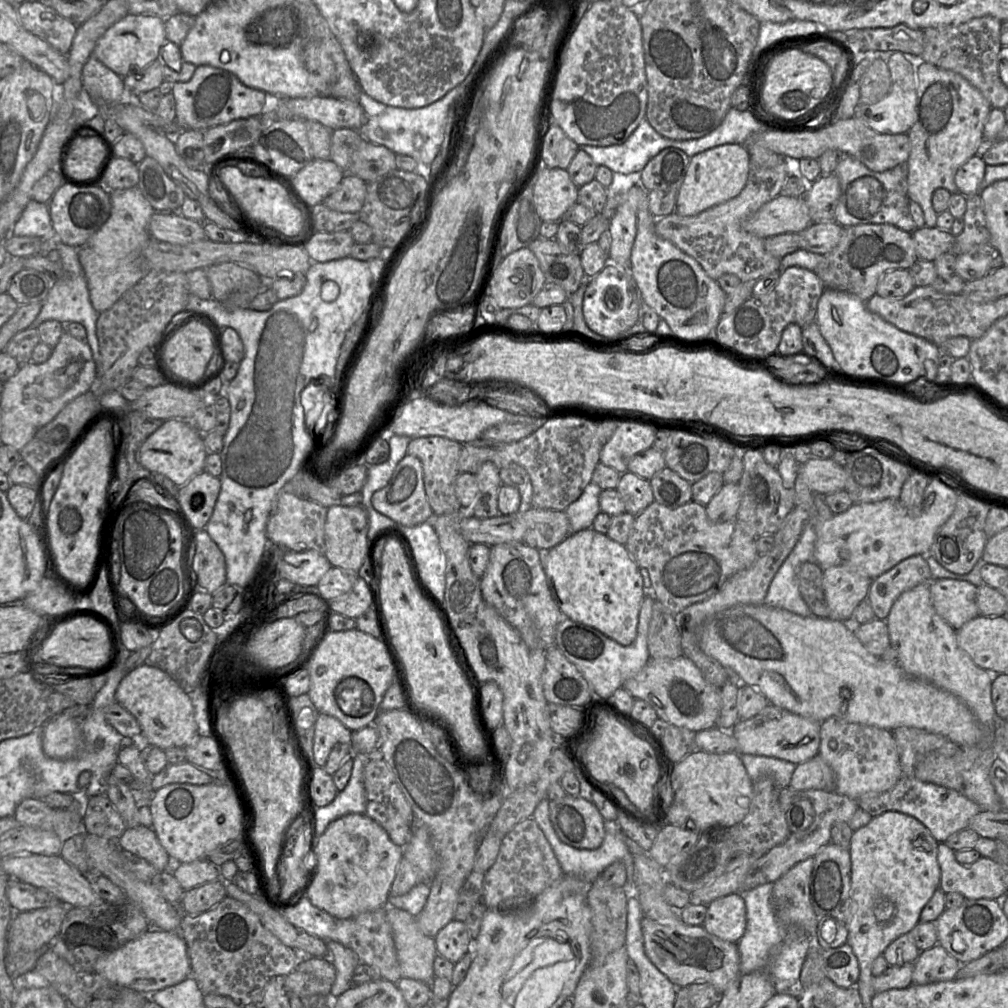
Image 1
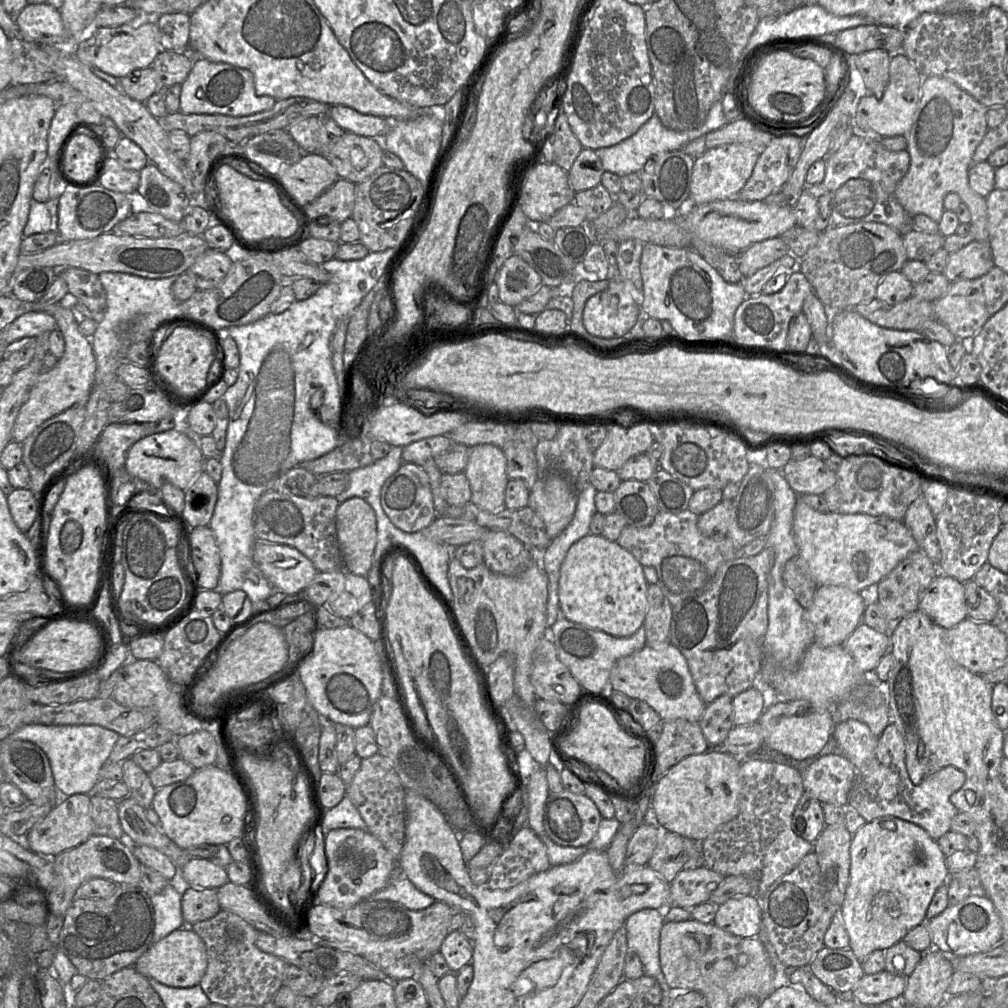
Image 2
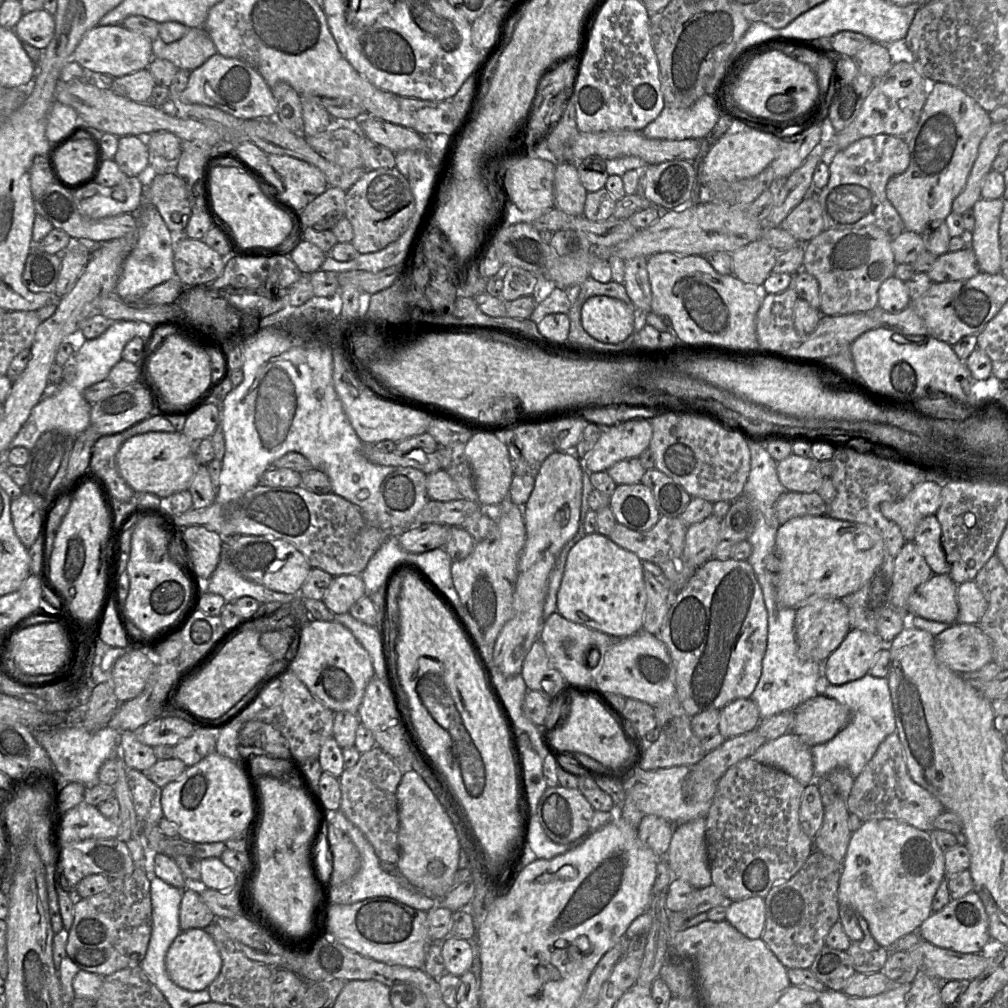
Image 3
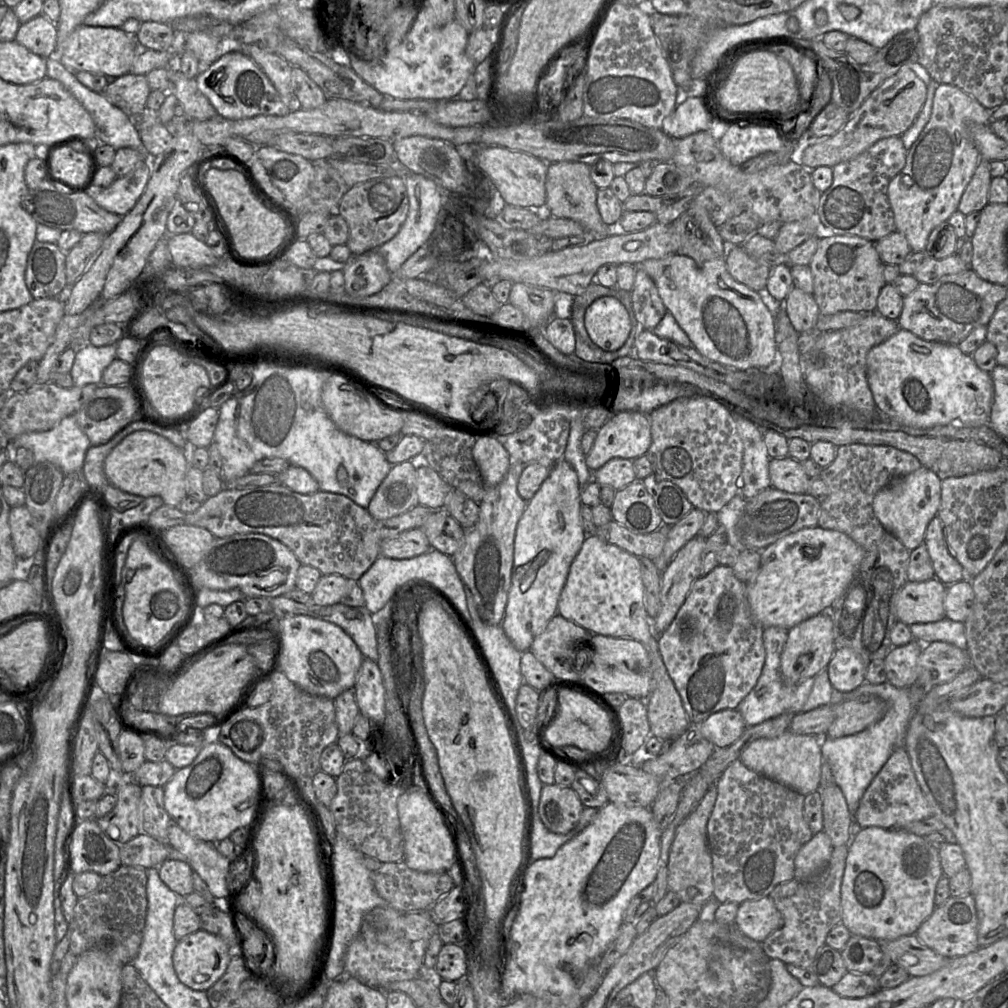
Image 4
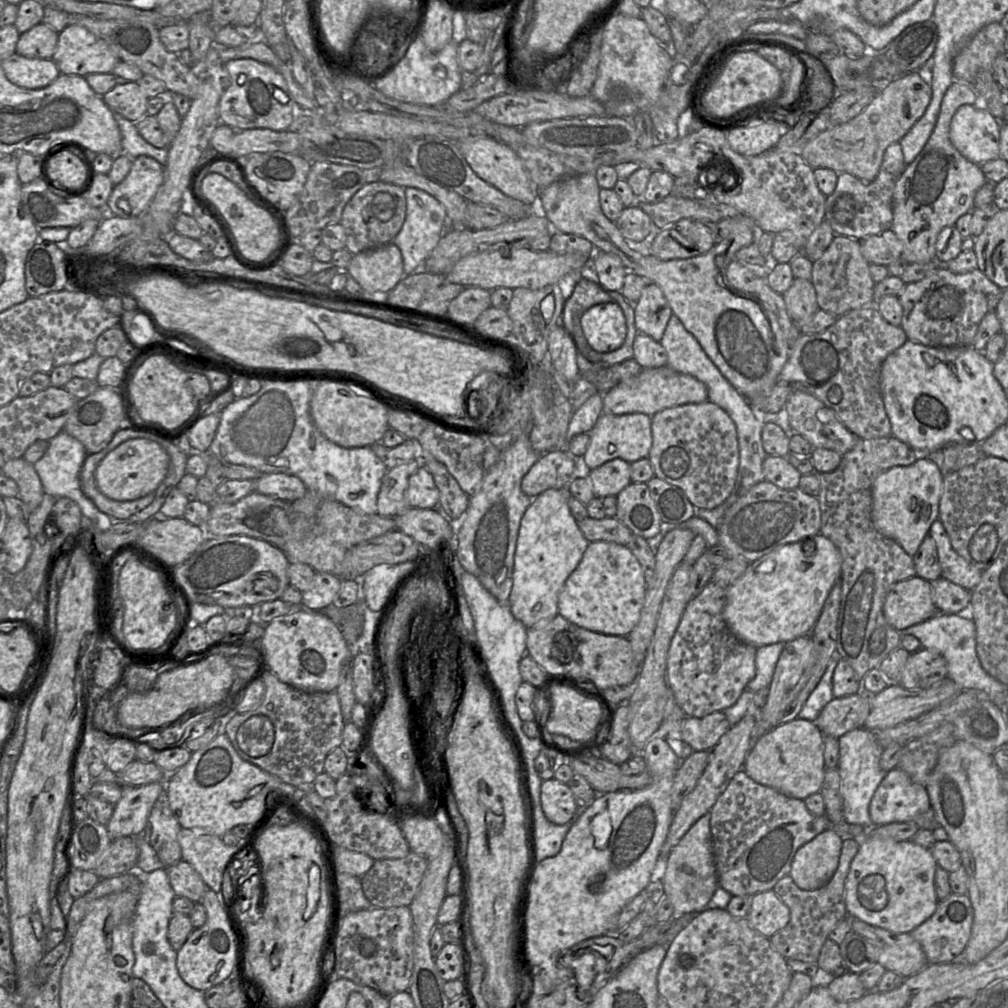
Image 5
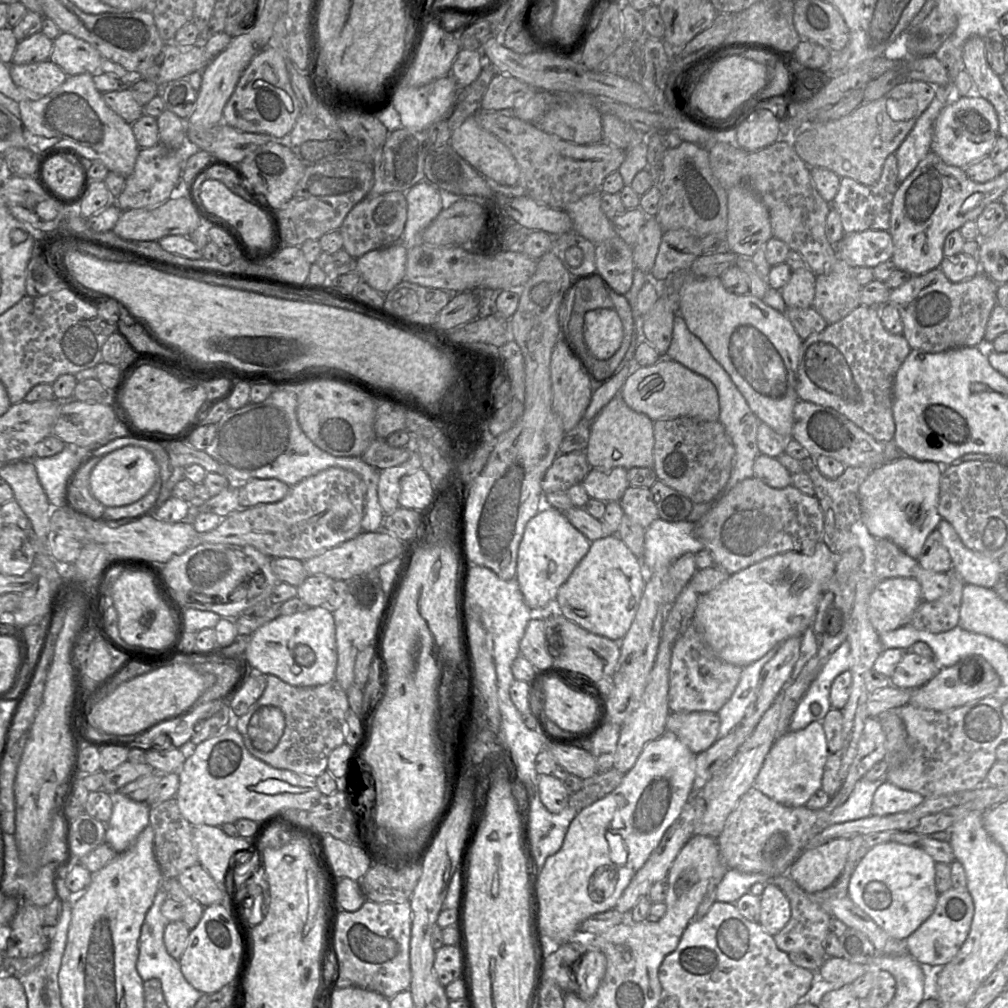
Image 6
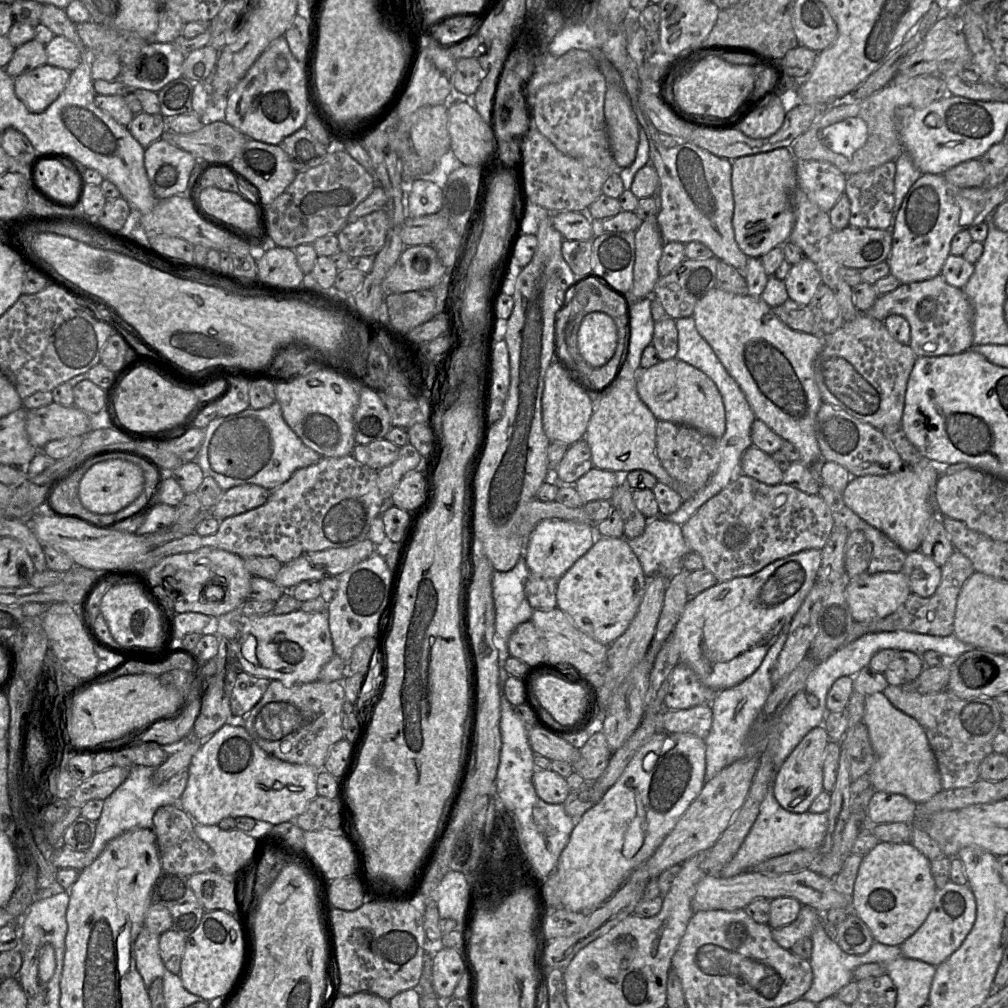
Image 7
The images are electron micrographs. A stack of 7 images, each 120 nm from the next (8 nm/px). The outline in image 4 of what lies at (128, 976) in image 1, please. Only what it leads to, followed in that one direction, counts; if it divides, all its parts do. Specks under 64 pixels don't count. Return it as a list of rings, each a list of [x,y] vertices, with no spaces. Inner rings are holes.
[[[199,929],[180,939],[172,961],[178,979],[195,991],[207,991],[225,973],[232,956],[231,948],[218,936]]]

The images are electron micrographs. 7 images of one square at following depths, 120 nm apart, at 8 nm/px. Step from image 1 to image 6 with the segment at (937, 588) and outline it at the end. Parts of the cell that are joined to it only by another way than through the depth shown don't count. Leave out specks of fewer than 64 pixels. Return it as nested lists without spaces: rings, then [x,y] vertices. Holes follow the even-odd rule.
[[[895,577],[881,581],[872,591],[868,602],[868,617],[881,634],[910,624],[912,616],[923,601],[920,583],[914,577]]]

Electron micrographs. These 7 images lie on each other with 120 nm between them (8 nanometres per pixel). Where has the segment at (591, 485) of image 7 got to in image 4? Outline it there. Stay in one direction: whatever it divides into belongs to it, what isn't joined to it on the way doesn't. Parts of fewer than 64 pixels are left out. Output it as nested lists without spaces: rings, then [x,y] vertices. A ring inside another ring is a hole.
[[[613,458],[593,472],[593,480],[600,486],[609,486],[614,490],[620,490],[637,480],[633,461]]]

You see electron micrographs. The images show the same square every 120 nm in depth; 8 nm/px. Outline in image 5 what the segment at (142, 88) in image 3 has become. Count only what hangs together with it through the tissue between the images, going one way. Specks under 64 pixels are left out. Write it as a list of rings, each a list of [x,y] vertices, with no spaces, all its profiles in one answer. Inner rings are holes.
[[[135,81],[116,85],[102,97],[112,112],[117,112],[132,122],[136,123],[147,114],[148,97]]]

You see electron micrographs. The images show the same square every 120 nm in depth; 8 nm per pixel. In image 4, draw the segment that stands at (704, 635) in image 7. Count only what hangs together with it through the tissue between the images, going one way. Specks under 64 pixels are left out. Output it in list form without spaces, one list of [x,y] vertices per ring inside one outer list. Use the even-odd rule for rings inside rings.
[[[819,526],[804,528],[777,540],[776,542],[770,544],[761,551],[759,572],[754,580],[749,581],[747,583],[747,598],[754,617],[764,628],[776,626],[785,629],[790,629],[810,617],[813,617],[822,612],[829,611],[834,605],[835,601],[851,583],[863,558],[863,549],[846,534],[836,530],[824,529]]]

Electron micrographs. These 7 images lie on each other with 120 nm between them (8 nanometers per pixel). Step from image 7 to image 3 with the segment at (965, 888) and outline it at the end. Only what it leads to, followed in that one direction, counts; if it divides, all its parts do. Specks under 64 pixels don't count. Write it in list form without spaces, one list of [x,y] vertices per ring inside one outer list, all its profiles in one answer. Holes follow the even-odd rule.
[[[974,891],[961,898],[951,899],[940,911],[932,912],[918,932],[923,940],[931,944],[961,953],[981,953],[991,940],[988,915],[981,898]]]

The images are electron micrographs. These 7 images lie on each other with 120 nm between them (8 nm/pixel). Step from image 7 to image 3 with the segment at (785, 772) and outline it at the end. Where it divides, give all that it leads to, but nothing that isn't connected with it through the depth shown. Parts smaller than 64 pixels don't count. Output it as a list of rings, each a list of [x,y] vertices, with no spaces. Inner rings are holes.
[[[792,732],[766,741],[749,758],[779,768],[803,785],[816,779],[811,746]]]

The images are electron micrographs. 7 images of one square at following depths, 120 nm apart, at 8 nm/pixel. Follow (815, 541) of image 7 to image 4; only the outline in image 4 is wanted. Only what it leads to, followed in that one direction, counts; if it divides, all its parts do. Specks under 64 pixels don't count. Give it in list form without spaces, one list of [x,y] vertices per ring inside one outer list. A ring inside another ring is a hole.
[[[770,486],[747,502],[740,521],[741,541],[748,549],[762,551],[791,533],[818,526],[820,506],[808,493],[787,493]]]

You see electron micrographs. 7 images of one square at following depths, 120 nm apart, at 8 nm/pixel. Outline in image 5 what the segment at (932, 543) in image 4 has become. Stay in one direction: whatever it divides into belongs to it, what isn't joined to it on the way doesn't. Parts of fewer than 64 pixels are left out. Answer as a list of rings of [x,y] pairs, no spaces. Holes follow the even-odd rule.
[[[935,520],[928,532],[935,541],[942,569],[941,577],[972,590],[979,584],[982,571],[967,562],[952,547],[950,538],[940,520]]]

